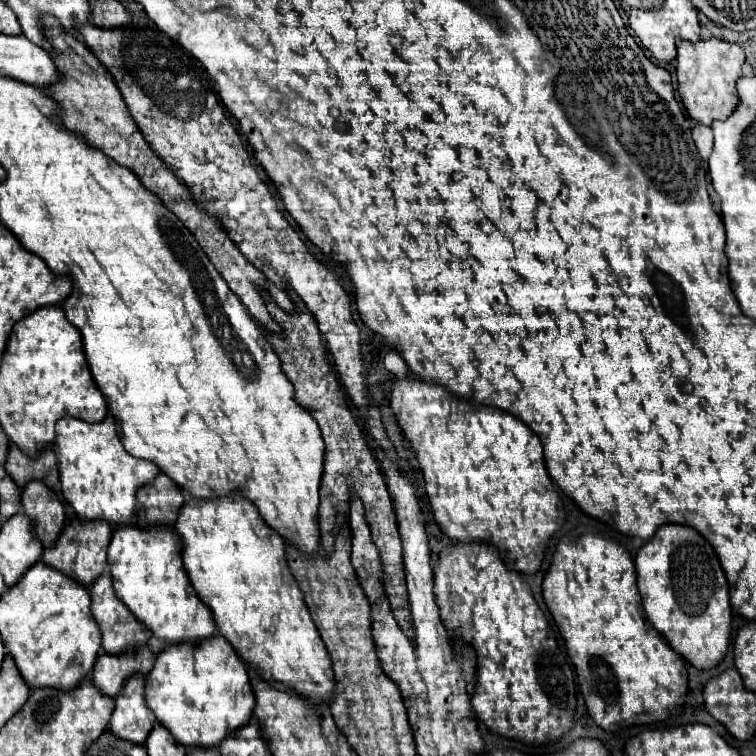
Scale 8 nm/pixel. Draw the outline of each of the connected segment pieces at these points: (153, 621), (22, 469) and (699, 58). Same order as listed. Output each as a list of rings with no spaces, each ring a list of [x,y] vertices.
[[[121,526],[115,530],[107,564],[113,576],[117,598],[163,642],[197,642],[215,634],[213,614],[195,594],[183,568],[181,540],[173,526],[137,528]]]
[[[11,442],[9,456],[5,460],[5,470],[21,488],[31,480],[47,480],[49,488],[53,488],[59,482],[57,458],[51,446],[47,446],[39,458],[29,458]]]
[[[709,38],[699,42],[677,42],[677,80],[679,94],[687,114],[703,124],[711,126],[713,120],[725,120],[735,112],[739,104],[739,94],[735,90],[735,82],[741,76],[741,66],[745,64],[743,48],[737,44],[729,44],[725,40]]]

